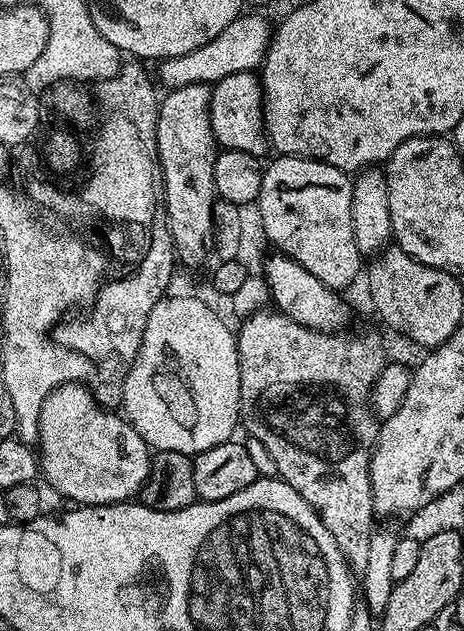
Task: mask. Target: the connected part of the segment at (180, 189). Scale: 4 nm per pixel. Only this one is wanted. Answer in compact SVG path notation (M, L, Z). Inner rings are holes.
M205 83L170 88L162 96L157 121L159 167L163 170L161 203L167 212L167 230L175 258L180 264L195 267L207 259L213 243L214 203L213 165L217 144L213 137L209 105L211 87Z

